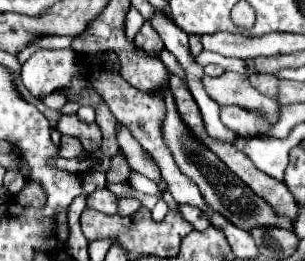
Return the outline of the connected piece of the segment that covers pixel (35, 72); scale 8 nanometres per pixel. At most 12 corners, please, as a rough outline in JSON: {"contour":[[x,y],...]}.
{"contour":[[41,50],[23,64],[35,98],[69,86],[85,68],[73,50]]}

